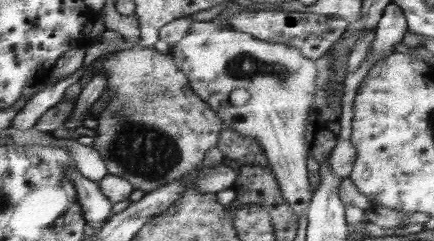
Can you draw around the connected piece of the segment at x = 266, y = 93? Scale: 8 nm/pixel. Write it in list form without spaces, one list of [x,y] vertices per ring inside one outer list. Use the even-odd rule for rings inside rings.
[[[211,21],[192,22],[186,36],[174,43],[169,51],[179,71],[186,74],[192,93],[215,112],[223,126],[253,138],[260,147],[267,167],[279,183],[283,199],[291,205],[299,220],[302,212],[306,214],[311,200],[304,166],[307,145],[304,144],[304,130],[316,87],[315,60],[305,57],[297,48],[258,40],[248,33]],[[239,88],[248,93],[248,100],[241,106],[234,106],[228,101],[228,95]]]

